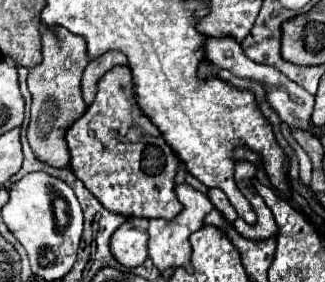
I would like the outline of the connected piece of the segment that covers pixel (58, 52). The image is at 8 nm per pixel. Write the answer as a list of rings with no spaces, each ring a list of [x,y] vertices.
[[[43,28],[43,62],[29,70],[27,86],[33,96],[31,104],[31,122],[27,130],[27,140],[31,144],[33,154],[57,168],[69,166],[69,150],[65,142],[65,130],[85,112],[87,104],[81,96],[81,74],[89,64],[85,40],[81,36],[71,34],[65,28]]]

